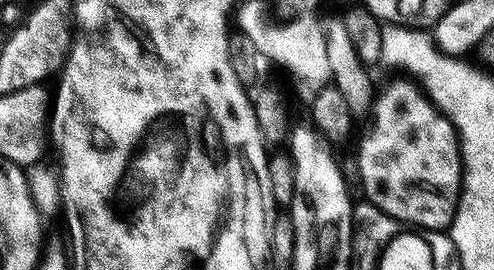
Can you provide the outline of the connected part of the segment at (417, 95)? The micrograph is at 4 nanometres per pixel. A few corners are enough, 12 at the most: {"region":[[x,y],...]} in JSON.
{"region":[[419,83],[375,93],[356,164],[366,200],[444,230],[460,138]]}

